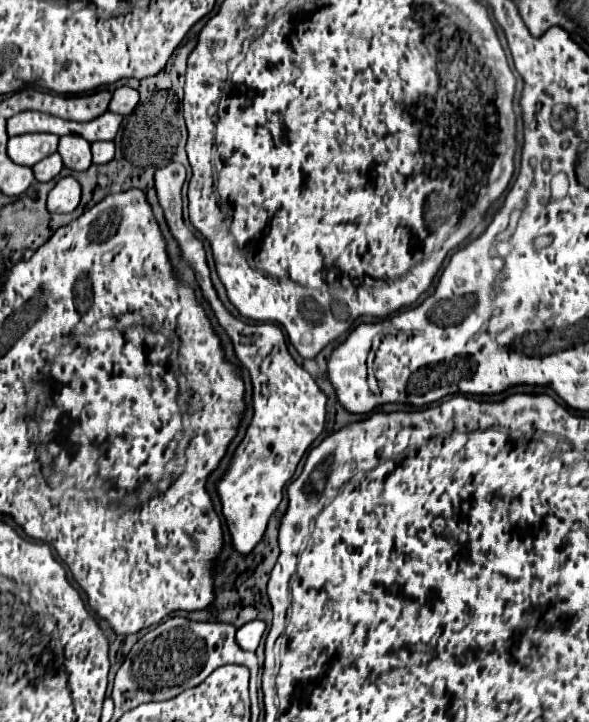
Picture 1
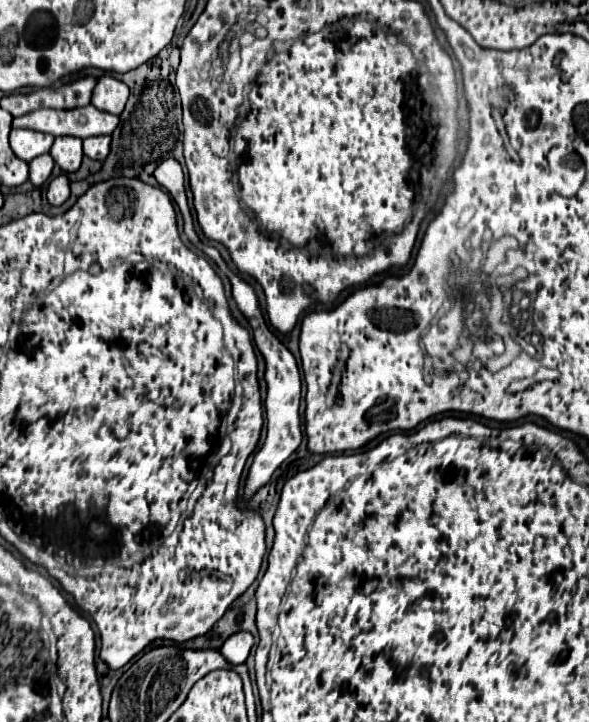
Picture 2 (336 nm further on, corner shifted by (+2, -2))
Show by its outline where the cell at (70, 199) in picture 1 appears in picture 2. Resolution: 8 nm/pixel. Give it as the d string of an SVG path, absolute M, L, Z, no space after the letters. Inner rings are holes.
M59 175L49 183L47 199L51 205L63 205L69 199L69 179L65 175Z

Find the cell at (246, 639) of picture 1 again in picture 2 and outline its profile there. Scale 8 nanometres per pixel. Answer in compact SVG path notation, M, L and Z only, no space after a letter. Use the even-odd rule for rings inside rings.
M239 631L239 633L233 633L221 647L221 653L223 657L231 663L231 665L241 665L247 661L249 653L251 653L251 647L253 647L253 635L251 633L245 633L245 631Z

